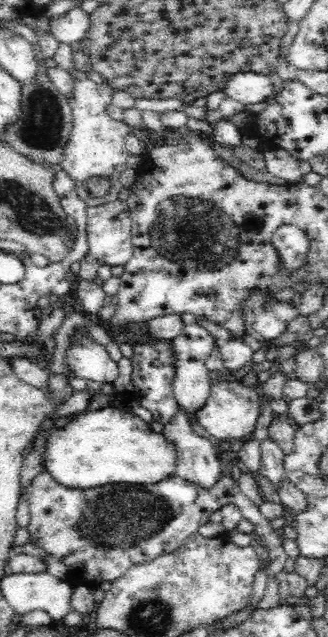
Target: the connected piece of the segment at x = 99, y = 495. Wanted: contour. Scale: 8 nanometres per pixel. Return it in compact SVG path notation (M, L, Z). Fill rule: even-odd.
M44 468L33 479L30 492L28 500L30 521L27 527L30 532L30 540L36 541L42 550L54 555L67 567L68 579L74 585L92 586L99 585L102 581L116 581L130 567L177 550L182 547L190 535L198 531L200 525L208 523L208 517L211 513L229 503L237 505L242 510L243 517L255 525L255 531L260 537L261 545L267 547L270 561L268 566L264 568L268 577L280 577L284 562L288 559L280 540L280 530L272 527L271 520L260 512L260 508L254 502L240 492L238 484L231 477L220 476L220 479L210 489L202 489L176 475L170 475L156 484L128 485L128 483L122 483L120 485L117 483L82 489L58 484L50 476L50 472Z

